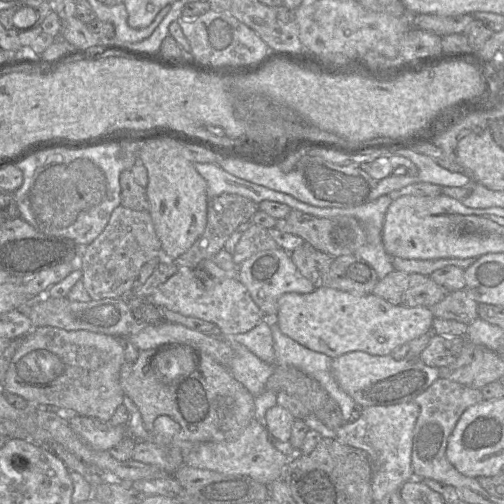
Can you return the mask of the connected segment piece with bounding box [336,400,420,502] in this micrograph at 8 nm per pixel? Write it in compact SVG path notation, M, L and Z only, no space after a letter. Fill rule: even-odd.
M414 400L387 406L368 406L363 409L359 419L354 422L345 422L336 431L336 439L340 443L362 449L369 455L372 469L372 496L375 502L400 490L402 485L414 476L412 469L413 434L419 413L420 406Z

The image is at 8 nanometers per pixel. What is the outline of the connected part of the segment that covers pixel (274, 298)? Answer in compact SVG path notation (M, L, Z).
M277 248L260 251L238 266L238 280L246 287L251 298L265 316L273 321L278 313L278 300L286 293L308 294L316 289L304 278L293 263L290 253Z

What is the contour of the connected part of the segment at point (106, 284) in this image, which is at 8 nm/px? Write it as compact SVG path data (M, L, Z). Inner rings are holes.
M120 205L113 210L103 232L81 250L81 280L93 300L126 297L130 294L141 267L160 256L162 256L161 243L150 214Z

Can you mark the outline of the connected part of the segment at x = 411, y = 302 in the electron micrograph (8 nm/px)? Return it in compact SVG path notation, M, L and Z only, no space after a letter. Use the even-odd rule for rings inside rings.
M409 274L409 286L403 294L401 305L431 307L449 293L449 290L435 283L430 276Z

